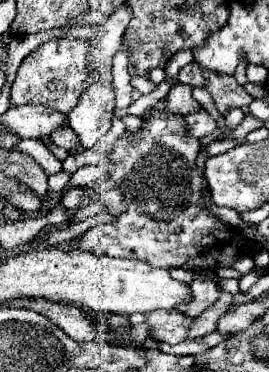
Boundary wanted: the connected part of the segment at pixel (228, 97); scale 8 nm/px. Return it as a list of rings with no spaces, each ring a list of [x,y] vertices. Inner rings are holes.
[[[188,63],[186,67],[182,67],[178,81],[206,89],[222,115],[226,115],[232,107],[248,107],[252,103],[252,97],[244,91],[244,87],[236,83],[232,75],[220,75],[200,69],[198,63]]]

